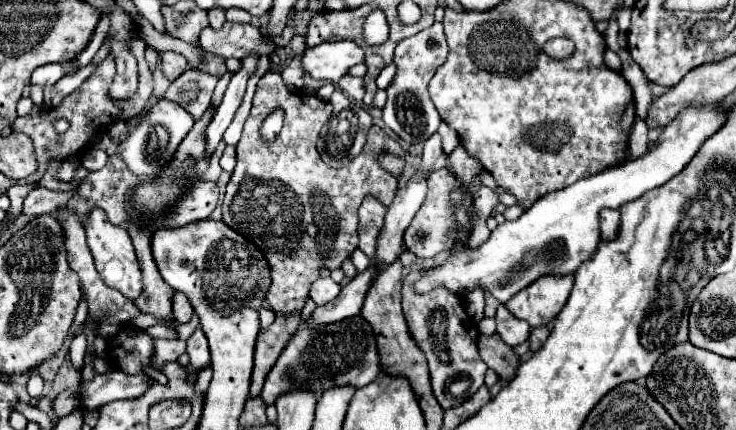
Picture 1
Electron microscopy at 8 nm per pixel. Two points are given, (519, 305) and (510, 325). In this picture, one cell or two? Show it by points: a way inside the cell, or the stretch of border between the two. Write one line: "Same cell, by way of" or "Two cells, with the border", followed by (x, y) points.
Two cells, with the border (506, 303), (507, 308), (512, 312), (512, 315), (517, 316), (517, 318), (526, 320), (532, 329)

